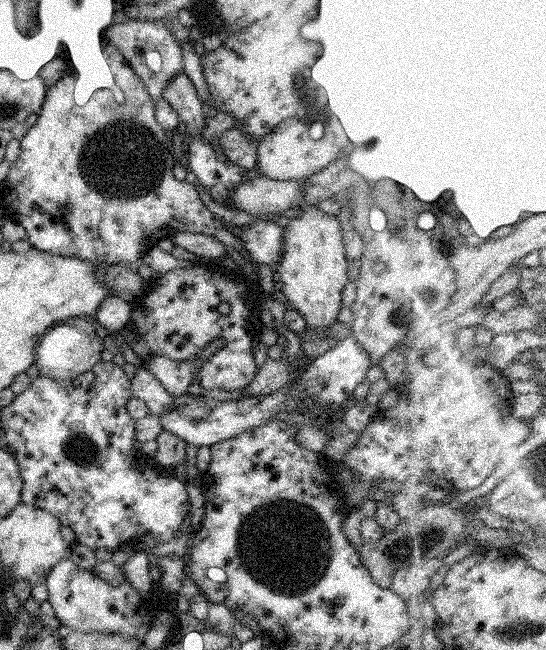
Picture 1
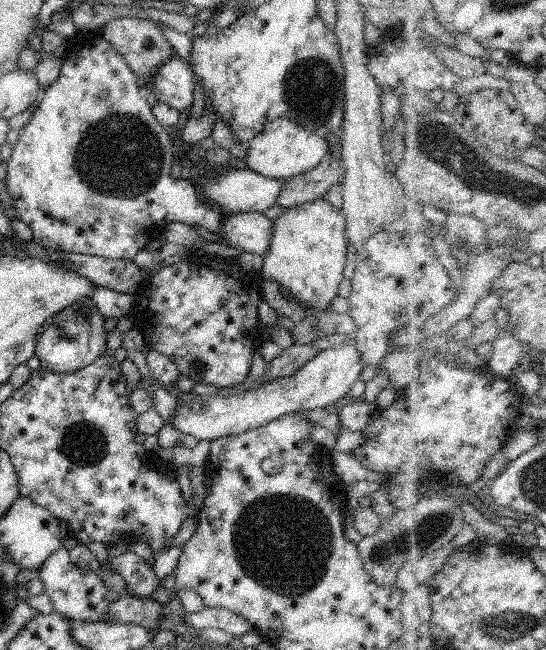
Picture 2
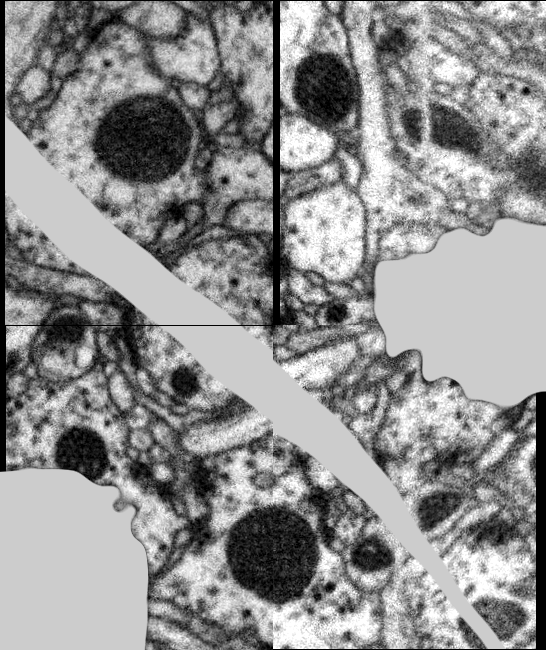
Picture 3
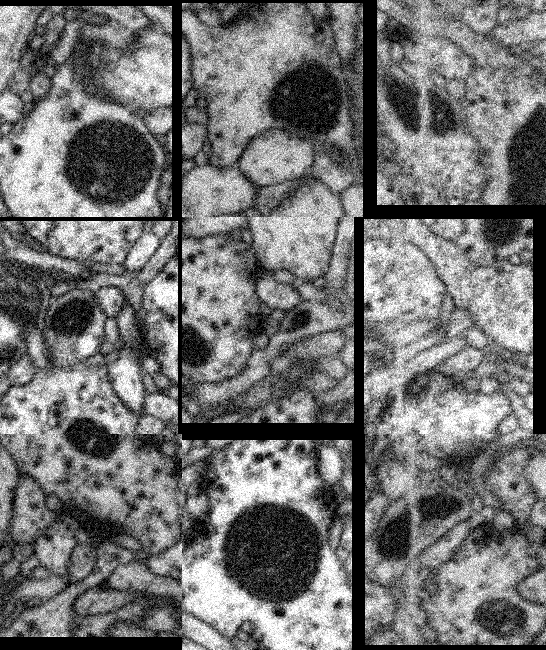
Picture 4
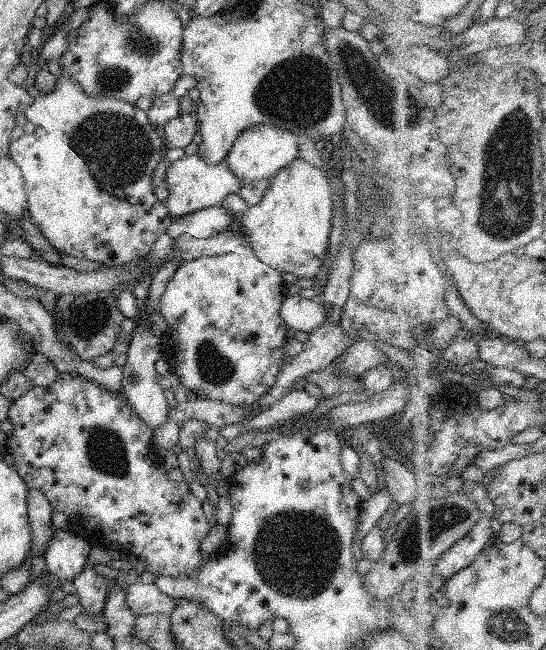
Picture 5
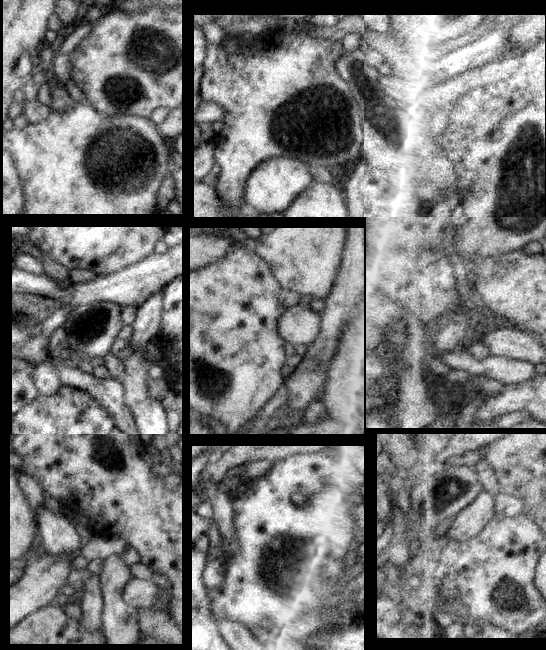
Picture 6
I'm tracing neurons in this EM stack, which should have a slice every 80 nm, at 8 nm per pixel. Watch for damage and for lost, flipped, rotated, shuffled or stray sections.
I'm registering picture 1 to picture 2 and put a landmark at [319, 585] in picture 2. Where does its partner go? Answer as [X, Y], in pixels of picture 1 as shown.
[322, 590]

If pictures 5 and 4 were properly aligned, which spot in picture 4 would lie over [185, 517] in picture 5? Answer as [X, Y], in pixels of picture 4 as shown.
[174, 497]

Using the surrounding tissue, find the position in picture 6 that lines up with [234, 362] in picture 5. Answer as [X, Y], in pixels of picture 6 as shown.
[229, 373]

